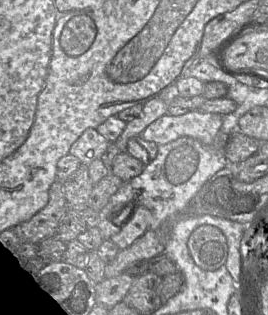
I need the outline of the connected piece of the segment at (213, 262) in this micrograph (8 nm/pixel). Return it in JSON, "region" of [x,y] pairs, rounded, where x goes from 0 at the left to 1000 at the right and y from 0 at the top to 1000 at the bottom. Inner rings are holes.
{"region":[[[802,717],[735,721],[709,743],[698,778],[728,838],[761,857],[799,860],[843,835],[847,762],[832,737]]]}

